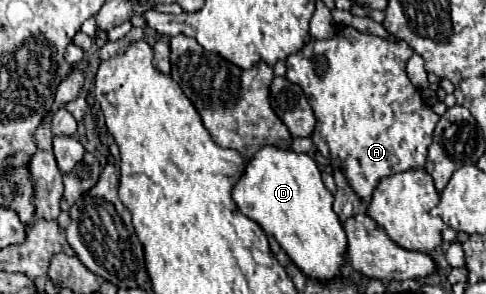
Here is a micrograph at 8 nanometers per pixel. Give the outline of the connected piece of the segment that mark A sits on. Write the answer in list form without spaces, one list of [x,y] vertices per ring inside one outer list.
[[[339,27],[333,37],[311,39],[307,47],[287,59],[287,79],[303,89],[317,117],[317,127],[311,135],[315,147],[333,165],[341,167],[353,191],[363,201],[371,201],[371,195],[383,177],[423,169],[427,161],[427,147],[431,145],[439,115],[435,115],[431,107],[423,103],[420,89],[409,81],[405,64],[411,55],[413,51],[403,39],[389,41],[375,35],[365,35],[353,27]]]

